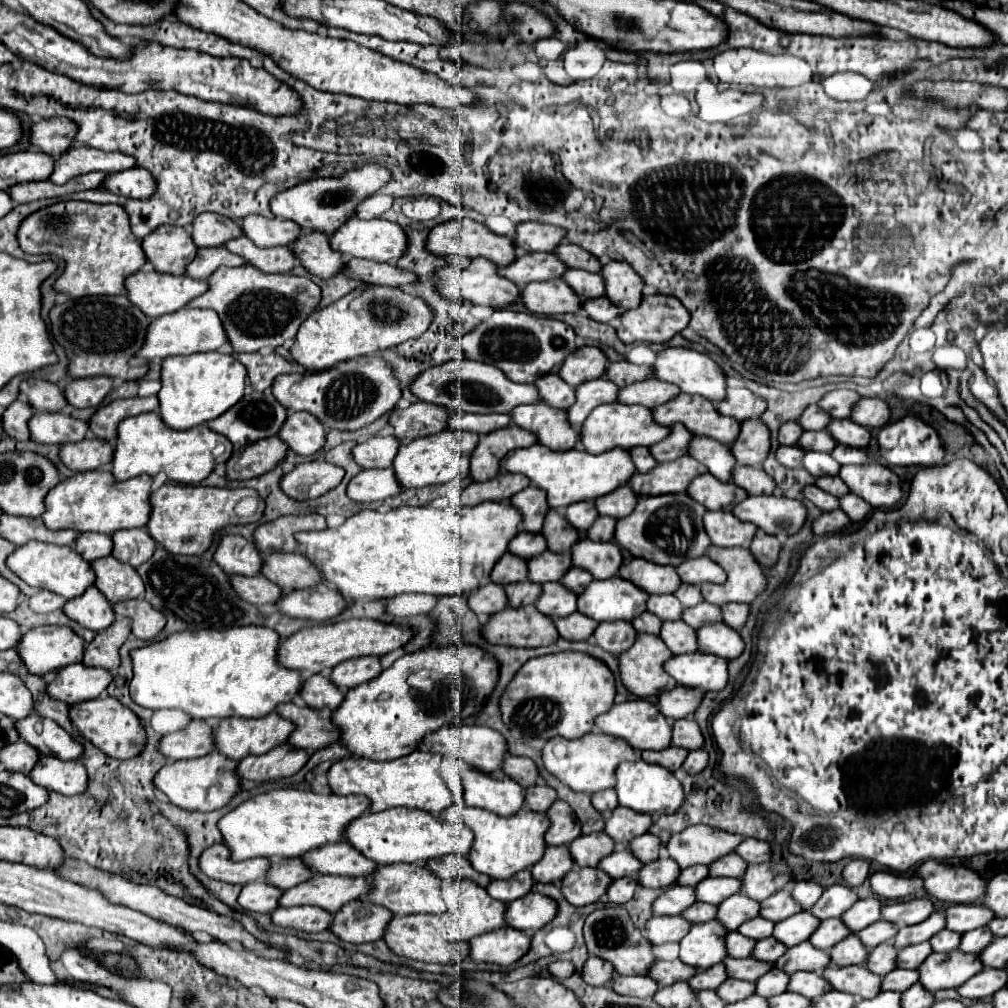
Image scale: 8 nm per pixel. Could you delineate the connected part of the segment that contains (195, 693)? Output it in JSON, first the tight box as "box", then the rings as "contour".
{"box":[130,626,304,718],"contour":[[[234,626],[228,630],[198,630],[176,632],[160,642],[152,642],[132,652],[134,678],[130,682],[130,694],[136,704],[144,708],[178,708],[192,718],[262,718],[278,708],[278,704],[292,702],[304,684],[304,676],[296,670],[288,670],[278,664],[278,632],[264,626]]]}

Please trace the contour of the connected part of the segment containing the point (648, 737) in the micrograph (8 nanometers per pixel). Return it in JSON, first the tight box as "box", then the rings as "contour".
{"box":[596,700,672,750],"contour":[[[628,700],[624,704],[614,704],[606,714],[596,718],[596,728],[604,734],[626,740],[636,750],[664,750],[672,744],[672,724],[660,714],[660,710],[648,700]]]}

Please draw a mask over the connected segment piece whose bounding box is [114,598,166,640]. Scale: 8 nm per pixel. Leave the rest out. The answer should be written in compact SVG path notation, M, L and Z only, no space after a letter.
M144 598L118 602L114 604L114 612L118 616L132 618L132 634L142 640L152 640L166 626L164 614L154 610Z

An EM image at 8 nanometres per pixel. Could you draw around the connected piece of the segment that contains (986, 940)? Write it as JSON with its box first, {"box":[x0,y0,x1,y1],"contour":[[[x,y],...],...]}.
{"box":[960,928,996,954],"contour":[[[976,928],[976,930],[970,930],[962,936],[962,944],[960,944],[960,950],[964,952],[974,952],[974,954],[980,954],[980,950],[984,950],[996,936],[990,934],[990,928]]]}

